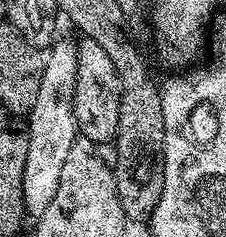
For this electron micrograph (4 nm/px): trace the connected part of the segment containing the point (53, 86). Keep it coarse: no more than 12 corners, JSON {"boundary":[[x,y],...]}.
{"boundary":[[54,39],[27,113],[23,203],[51,206],[79,138],[77,44]]}

